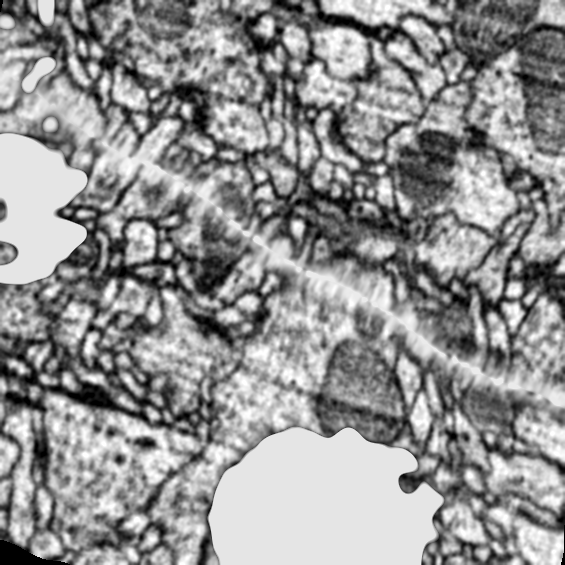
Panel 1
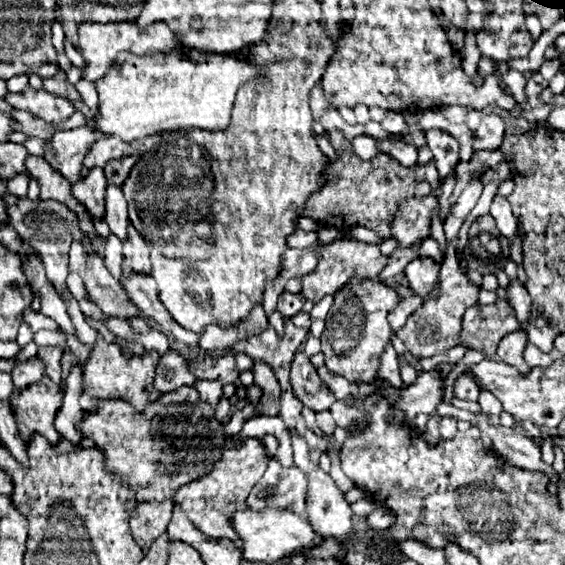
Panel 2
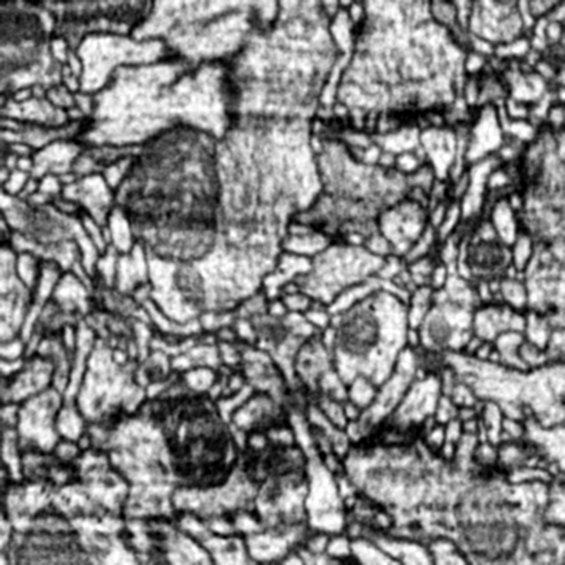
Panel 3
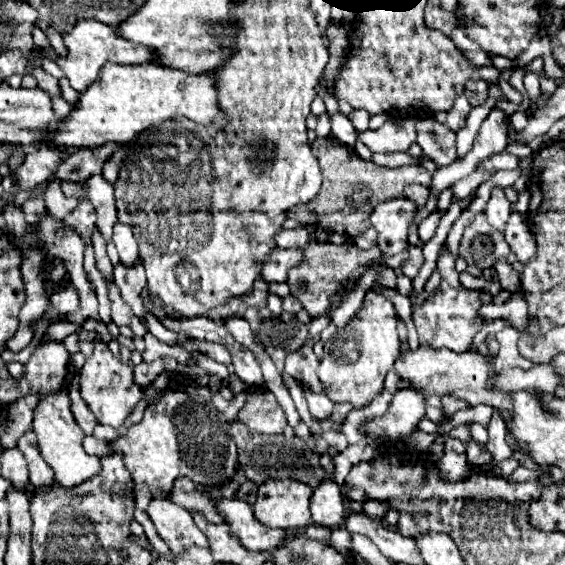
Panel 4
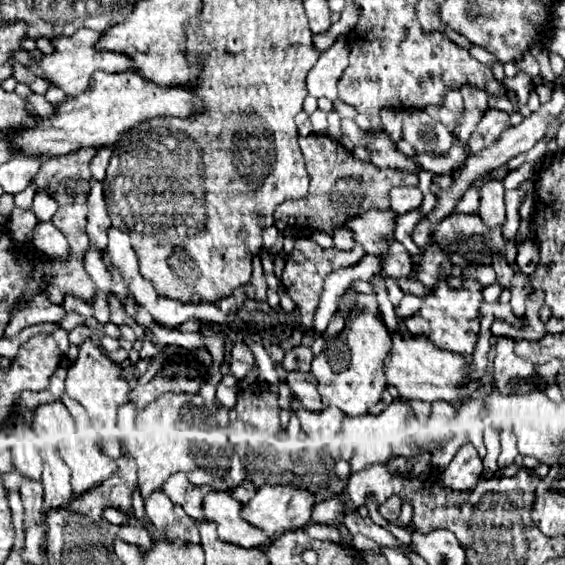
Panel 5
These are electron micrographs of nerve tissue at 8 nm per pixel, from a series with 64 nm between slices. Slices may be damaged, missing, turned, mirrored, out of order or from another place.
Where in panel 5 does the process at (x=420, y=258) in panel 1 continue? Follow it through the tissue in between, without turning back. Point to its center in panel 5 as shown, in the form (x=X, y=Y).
(x=97, y=384)

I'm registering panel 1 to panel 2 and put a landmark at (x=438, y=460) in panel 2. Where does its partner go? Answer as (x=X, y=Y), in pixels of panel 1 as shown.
(x=185, y=65)

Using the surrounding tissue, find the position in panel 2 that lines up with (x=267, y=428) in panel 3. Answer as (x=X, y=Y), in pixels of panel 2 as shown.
(x=263, y=434)

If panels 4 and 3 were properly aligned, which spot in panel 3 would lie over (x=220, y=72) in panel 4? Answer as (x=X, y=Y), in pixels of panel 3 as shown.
(x=216, y=67)

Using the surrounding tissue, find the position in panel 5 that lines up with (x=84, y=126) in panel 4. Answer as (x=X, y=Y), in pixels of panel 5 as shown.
(x=77, y=128)

